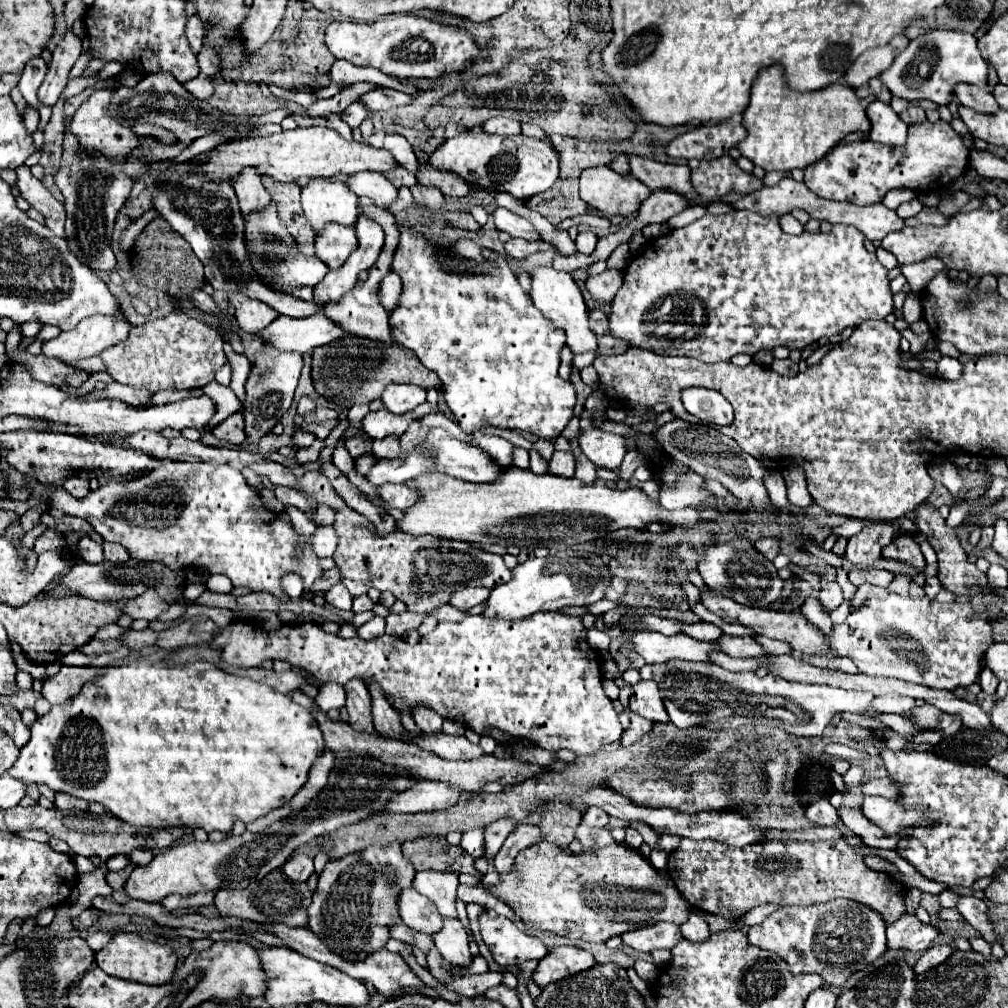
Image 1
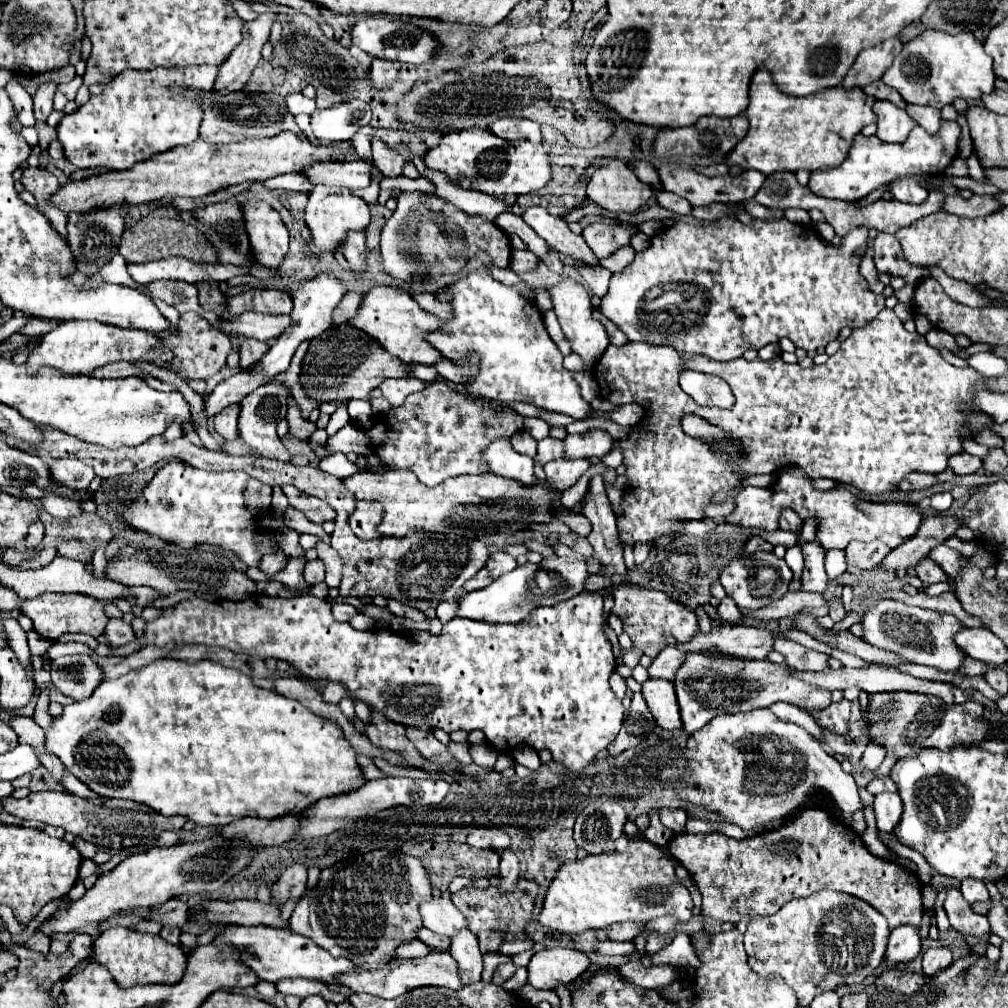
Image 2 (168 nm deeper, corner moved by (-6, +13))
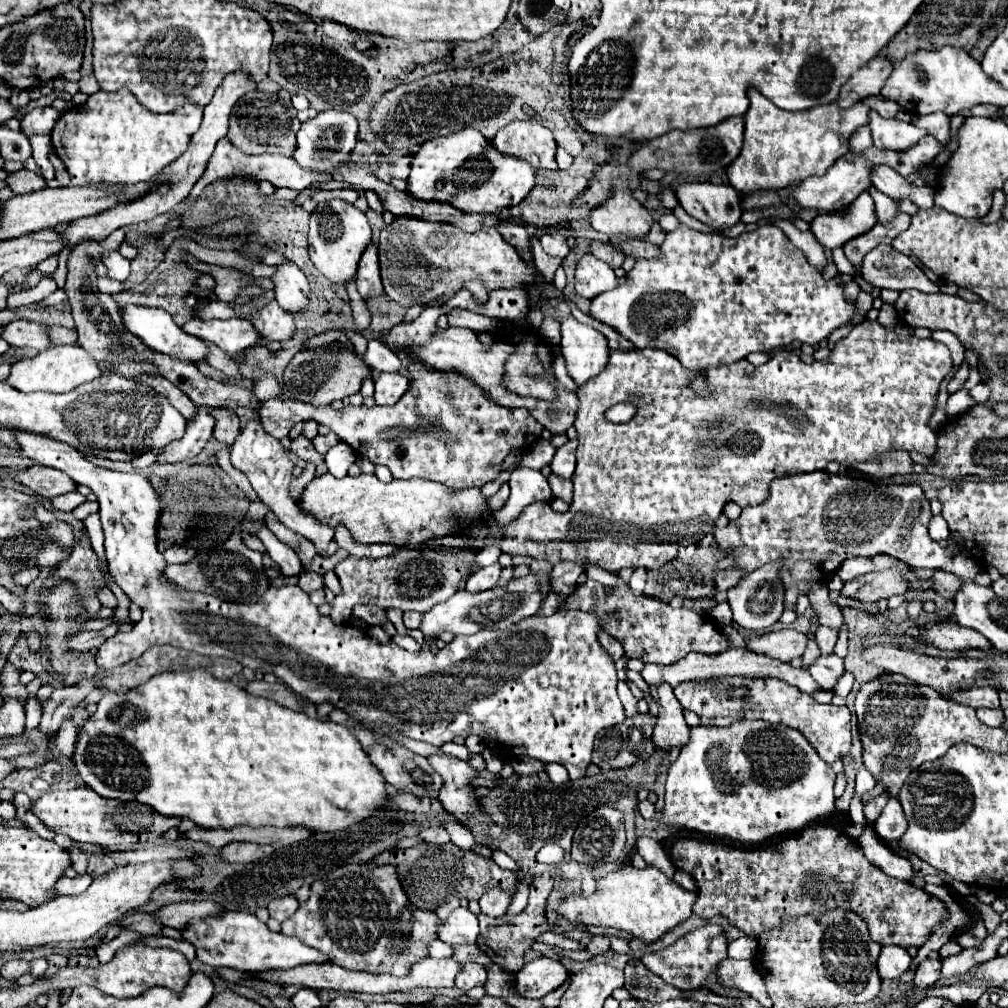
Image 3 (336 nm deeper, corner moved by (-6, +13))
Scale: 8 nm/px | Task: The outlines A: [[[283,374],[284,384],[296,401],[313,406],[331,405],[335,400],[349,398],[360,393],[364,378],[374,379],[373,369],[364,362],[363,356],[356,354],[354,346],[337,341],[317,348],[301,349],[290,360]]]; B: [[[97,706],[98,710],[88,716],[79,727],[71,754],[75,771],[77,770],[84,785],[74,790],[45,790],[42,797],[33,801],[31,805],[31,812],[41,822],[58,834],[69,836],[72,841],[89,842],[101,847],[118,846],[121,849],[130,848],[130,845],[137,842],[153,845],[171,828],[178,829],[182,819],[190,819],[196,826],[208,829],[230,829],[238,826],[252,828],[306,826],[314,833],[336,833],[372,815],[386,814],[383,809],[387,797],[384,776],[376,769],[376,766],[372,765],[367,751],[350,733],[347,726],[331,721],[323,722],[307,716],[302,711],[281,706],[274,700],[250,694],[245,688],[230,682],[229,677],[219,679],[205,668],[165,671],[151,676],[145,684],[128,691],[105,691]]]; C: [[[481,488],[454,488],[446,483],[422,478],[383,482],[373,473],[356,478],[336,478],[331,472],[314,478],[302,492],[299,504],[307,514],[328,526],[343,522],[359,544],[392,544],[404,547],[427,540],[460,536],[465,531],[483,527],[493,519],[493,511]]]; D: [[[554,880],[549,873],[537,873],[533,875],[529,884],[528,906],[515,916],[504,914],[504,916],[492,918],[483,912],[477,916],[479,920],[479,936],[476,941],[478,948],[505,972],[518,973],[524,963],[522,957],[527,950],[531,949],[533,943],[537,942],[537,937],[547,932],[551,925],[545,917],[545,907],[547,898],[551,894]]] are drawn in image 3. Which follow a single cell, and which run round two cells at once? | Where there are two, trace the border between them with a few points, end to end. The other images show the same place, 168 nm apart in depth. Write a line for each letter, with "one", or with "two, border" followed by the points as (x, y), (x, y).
A: one
B: two, border (84, 784), (101, 797), (140, 801), (149, 805), (158, 813), (176, 816), (181, 819)
C: one
D: one

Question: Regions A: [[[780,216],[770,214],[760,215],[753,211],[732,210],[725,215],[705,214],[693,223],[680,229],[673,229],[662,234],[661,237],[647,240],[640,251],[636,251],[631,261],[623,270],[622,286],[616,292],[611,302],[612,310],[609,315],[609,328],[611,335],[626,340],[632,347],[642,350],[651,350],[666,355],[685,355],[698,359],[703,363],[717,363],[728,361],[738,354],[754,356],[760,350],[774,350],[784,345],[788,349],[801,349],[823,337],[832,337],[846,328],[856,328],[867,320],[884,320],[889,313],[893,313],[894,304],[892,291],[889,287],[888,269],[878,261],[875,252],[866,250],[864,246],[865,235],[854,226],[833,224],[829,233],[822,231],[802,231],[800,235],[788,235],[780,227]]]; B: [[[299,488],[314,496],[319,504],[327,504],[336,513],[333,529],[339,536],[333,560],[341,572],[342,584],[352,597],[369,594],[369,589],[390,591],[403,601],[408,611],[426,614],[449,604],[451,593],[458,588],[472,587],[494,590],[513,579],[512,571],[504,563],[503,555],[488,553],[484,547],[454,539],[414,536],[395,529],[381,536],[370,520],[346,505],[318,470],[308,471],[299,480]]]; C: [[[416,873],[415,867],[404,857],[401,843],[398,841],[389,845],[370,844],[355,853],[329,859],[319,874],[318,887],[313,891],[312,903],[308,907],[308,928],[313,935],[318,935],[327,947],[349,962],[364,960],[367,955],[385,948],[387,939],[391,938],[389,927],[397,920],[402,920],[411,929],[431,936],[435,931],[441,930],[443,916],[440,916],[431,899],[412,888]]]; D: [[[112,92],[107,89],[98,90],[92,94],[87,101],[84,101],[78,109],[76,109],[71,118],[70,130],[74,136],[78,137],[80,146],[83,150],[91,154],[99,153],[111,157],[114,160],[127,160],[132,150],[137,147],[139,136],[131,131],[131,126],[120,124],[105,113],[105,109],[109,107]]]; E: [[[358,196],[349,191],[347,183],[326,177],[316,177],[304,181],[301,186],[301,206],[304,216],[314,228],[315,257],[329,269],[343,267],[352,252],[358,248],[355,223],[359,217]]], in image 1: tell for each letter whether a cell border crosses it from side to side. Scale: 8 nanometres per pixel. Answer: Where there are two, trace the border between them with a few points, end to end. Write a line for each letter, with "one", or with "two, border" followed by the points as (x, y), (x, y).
A: one
B: one
C: two, border (411, 886), (404, 889), (397, 896), (396, 909), (399, 919)
D: one
E: two, border (354, 226), (328, 221), (317, 232)

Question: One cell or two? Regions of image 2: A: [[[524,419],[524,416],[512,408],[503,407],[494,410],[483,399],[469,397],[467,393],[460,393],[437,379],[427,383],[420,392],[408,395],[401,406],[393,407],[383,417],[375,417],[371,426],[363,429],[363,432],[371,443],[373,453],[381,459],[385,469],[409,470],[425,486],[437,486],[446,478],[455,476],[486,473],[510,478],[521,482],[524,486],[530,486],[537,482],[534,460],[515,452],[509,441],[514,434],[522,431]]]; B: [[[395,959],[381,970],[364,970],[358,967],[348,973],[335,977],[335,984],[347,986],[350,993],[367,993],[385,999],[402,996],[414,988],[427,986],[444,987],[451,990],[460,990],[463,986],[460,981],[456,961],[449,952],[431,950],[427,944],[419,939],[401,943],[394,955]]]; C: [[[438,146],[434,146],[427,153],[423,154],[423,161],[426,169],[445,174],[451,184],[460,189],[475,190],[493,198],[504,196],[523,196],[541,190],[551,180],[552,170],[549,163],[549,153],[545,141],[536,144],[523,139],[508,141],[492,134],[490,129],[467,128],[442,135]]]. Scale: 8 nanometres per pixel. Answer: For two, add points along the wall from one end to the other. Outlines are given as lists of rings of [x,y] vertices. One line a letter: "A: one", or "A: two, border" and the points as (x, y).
A: two, border (508, 441), (503, 437), (497, 438), (482, 452), (490, 472)
B: two, border (431, 950), (423, 956), (398, 957), (395, 959)
C: one

